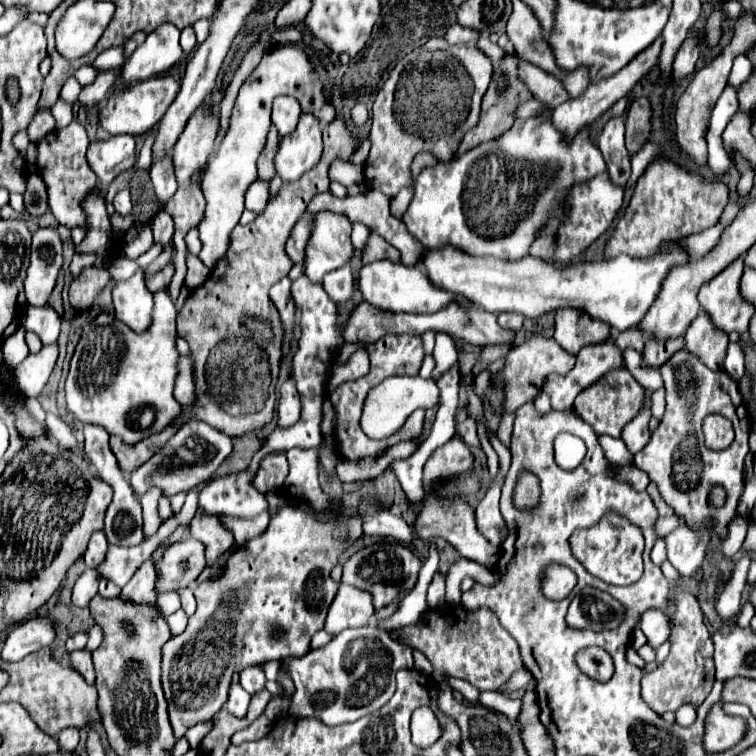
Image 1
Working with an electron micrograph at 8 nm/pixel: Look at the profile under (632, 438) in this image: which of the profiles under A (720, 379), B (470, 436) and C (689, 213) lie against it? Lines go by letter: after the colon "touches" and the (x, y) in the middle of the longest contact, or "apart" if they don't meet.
A: touches (645, 445)
B: apart
C: apart

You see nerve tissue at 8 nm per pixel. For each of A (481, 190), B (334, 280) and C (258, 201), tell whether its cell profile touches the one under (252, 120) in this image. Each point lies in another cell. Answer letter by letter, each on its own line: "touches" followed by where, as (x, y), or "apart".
A: apart
B: apart
C: touches (245, 193)

